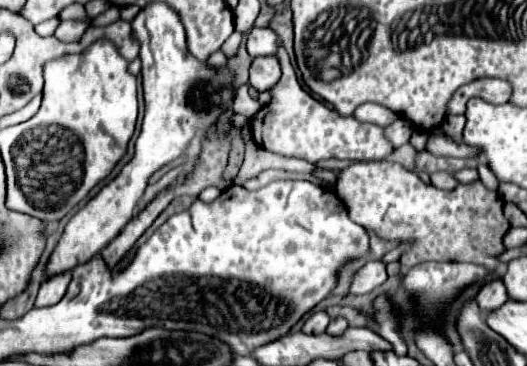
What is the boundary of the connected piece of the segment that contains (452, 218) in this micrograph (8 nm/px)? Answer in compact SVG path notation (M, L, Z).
M354 162L348 168L344 168L336 182L336 194L346 204L350 218L364 226L366 230L374 230L380 238L386 240L414 240L414 246L402 254L400 262L404 268L412 268L420 262L438 260L438 262L474 262L482 264L490 270L496 270L498 260L496 256L502 254L506 248L502 244L504 234L508 232L510 224L502 216L502 198L498 192L486 190L484 184L478 180L474 184L460 184L454 190L438 190L436 186L424 184L418 174L404 170L396 162Z

